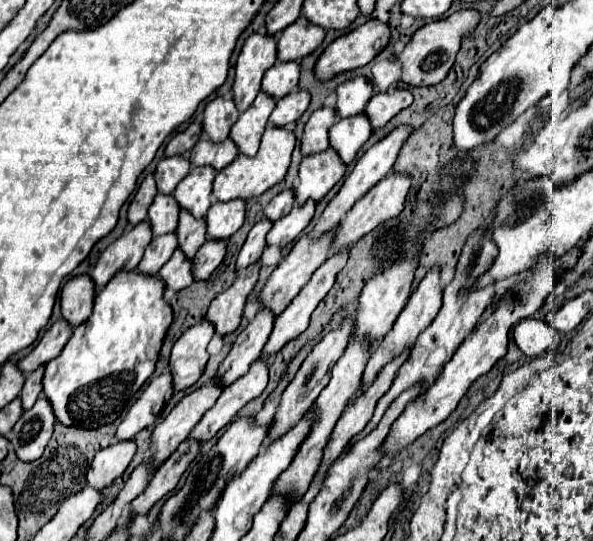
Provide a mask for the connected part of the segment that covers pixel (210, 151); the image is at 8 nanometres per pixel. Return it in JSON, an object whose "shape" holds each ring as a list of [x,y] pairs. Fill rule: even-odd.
{"shape":[[[201,136],[201,140],[189,152],[189,162],[193,168],[211,166],[217,172],[223,170],[225,166],[229,166],[235,158],[237,158],[237,148],[235,148],[233,140],[229,140],[229,138],[225,142],[213,144],[205,136]]]}

